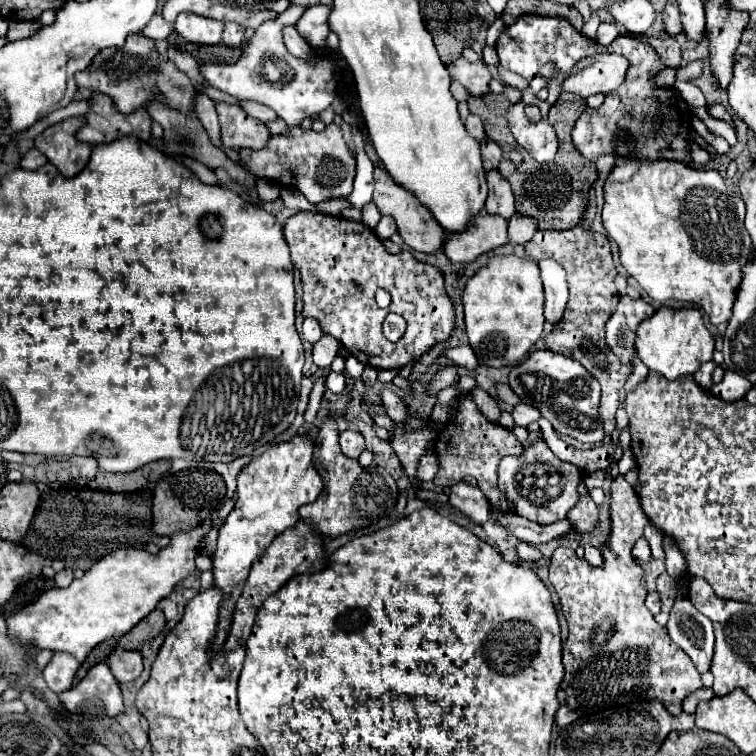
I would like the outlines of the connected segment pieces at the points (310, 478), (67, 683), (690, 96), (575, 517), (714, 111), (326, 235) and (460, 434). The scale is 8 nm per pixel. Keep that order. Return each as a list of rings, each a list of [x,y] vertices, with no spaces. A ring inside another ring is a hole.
[[[294,436],[288,442],[276,444],[268,448],[262,456],[254,458],[246,468],[242,468],[238,476],[238,502],[236,508],[226,518],[224,526],[218,530],[218,546],[212,554],[212,574],[214,574],[214,588],[220,588],[222,602],[228,602],[232,598],[232,592],[236,586],[242,584],[242,580],[248,576],[252,562],[272,544],[272,540],[282,534],[286,528],[294,528],[298,522],[298,510],[300,506],[314,502],[318,494],[322,492],[322,478],[312,466],[312,442],[308,436]]]
[[[56,652],[52,656],[52,660],[48,662],[48,666],[44,668],[44,680],[46,680],[48,688],[56,694],[68,690],[72,686],[78,666],[80,664],[74,660],[74,656],[66,656],[64,652]]]
[[[677,80],[673,88],[676,88],[676,91],[678,90],[679,94],[688,104],[697,107],[705,107],[707,105],[701,89],[693,83]]]
[[[582,486],[580,492],[582,492],[582,502],[578,506],[574,506],[568,520],[574,524],[574,528],[578,532],[590,532],[598,524],[598,506],[592,502],[586,486]]]
[[[722,104],[708,106],[708,108],[706,108],[706,112],[710,114],[710,118],[714,118],[714,120],[724,120],[724,122],[726,122],[726,124],[730,124],[732,128],[736,128],[736,124],[734,124],[734,120],[732,120],[732,114],[730,114]]]
[[[298,212],[286,220],[286,242],[290,246],[292,264],[300,270],[302,316],[318,320],[324,334],[338,338],[342,346],[362,364],[376,370],[396,370],[418,362],[434,344],[450,340],[454,332],[454,306],[446,292],[442,272],[436,266],[416,260],[410,252],[390,254],[366,224],[320,212]],[[378,288],[386,288],[392,294],[392,304],[384,310],[378,308],[374,300]],[[388,312],[400,314],[408,324],[404,336],[398,342],[388,342],[380,330]]]
[[[460,394],[454,420],[448,422],[436,438],[436,454],[440,460],[440,470],[434,478],[434,484],[438,488],[446,488],[446,486],[454,486],[454,484],[462,482],[466,476],[474,476],[478,482],[478,488],[482,488],[482,492],[486,492],[492,506],[508,510],[506,498],[498,492],[496,468],[504,456],[520,454],[520,452],[522,452],[522,444],[516,440],[516,436],[512,432],[504,430],[498,424],[490,424],[488,420],[484,420],[484,416],[478,412],[478,408],[474,408],[470,394]]]

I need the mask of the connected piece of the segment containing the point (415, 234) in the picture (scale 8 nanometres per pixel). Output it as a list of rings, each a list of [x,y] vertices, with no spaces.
[[[376,166],[376,170],[374,170],[374,180],[376,180],[374,204],[376,204],[376,208],[380,210],[382,216],[392,216],[396,220],[398,232],[404,238],[404,242],[412,250],[426,252],[426,254],[432,254],[432,252],[440,250],[446,234],[444,234],[442,226],[434,220],[434,216],[418,202],[418,198],[410,190],[406,190],[402,184],[396,184],[394,178],[388,176],[388,172],[384,168],[380,168],[380,166]]]

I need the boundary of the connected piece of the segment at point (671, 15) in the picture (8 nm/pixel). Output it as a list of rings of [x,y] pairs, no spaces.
[[[668,4],[664,8],[664,28],[670,36],[678,36],[682,32],[682,22],[680,22],[680,12],[674,8],[674,4]]]

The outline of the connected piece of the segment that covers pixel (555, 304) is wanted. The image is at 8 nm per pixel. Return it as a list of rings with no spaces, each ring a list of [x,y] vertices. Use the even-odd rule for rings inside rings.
[[[540,260],[540,278],[544,284],[544,292],[546,292],[546,306],[544,306],[544,316],[548,322],[556,324],[562,318],[566,300],[568,300],[568,286],[566,286],[566,274],[564,268],[552,260]]]

